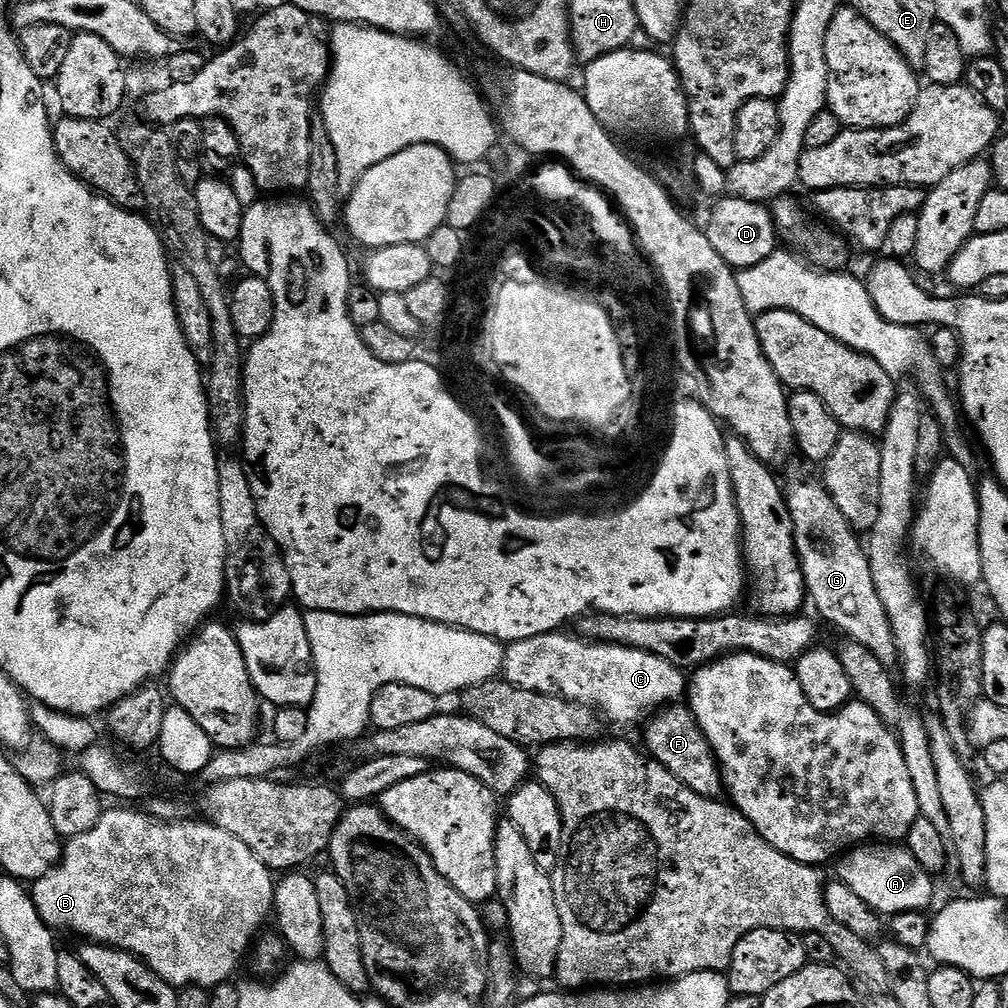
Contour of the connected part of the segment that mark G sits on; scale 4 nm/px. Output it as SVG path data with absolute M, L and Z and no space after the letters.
M819 479L790 481L786 484L786 499L794 526L796 554L804 571L804 586L810 604L820 611L819 619L829 620L838 631L845 632L851 643L866 646L883 664L895 665L898 657L894 630L886 606L878 598L878 586L874 586L874 574L870 574L861 537L842 518L842 510L834 506L834 498L830 498Z

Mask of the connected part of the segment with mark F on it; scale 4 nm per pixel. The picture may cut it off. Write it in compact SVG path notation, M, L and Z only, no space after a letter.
M661 707L647 721L647 724L648 729L644 732L644 740L648 743L646 752L651 759L666 766L666 770L670 770L670 774L674 774L678 782L682 782L690 790L697 792L699 796L714 800L725 795L724 773L720 771L720 764L716 761L716 751L712 749L696 717L692 715L691 707Z

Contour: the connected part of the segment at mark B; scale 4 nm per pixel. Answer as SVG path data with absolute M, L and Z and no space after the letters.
M116 806L113 812L112 809L105 811L104 817L100 819L94 830L71 837L63 845L60 863L56 867L42 874L42 878L31 881L32 901L42 922L46 922L53 930L65 928L68 932L77 932L78 935L84 936L80 938L85 941L93 944L108 944L111 948L120 948L131 956L139 956L149 968L153 968L164 981L177 990L183 990L189 986L211 990L218 984L231 981L236 967L243 962L244 955L247 952L249 955L250 945L261 935L260 927L267 922L268 916L270 920L273 915L277 886L277 881L272 880L274 872L259 860L254 851L242 842L242 839L236 838L234 834L228 833L214 823L199 824L198 821L192 820L193 818L185 818L179 822L156 820L153 816L149 816L147 811L131 812L128 808L131 807Z

